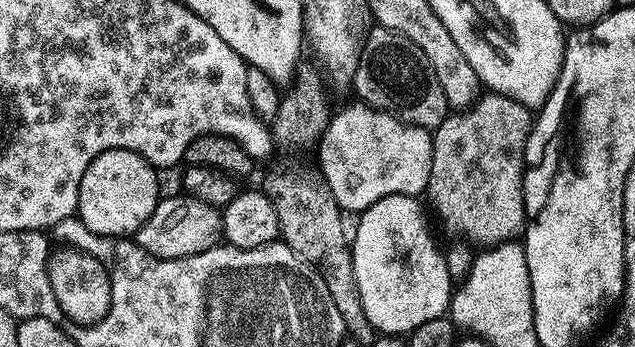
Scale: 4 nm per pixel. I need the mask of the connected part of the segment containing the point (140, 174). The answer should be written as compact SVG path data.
M114 149L111 153L98 155L86 167L86 175L82 175L82 183L78 191L78 219L87 229L103 237L123 237L135 235L143 226L144 221L150 219L157 202L162 197L160 185L156 182L157 170L142 155L129 149Z

